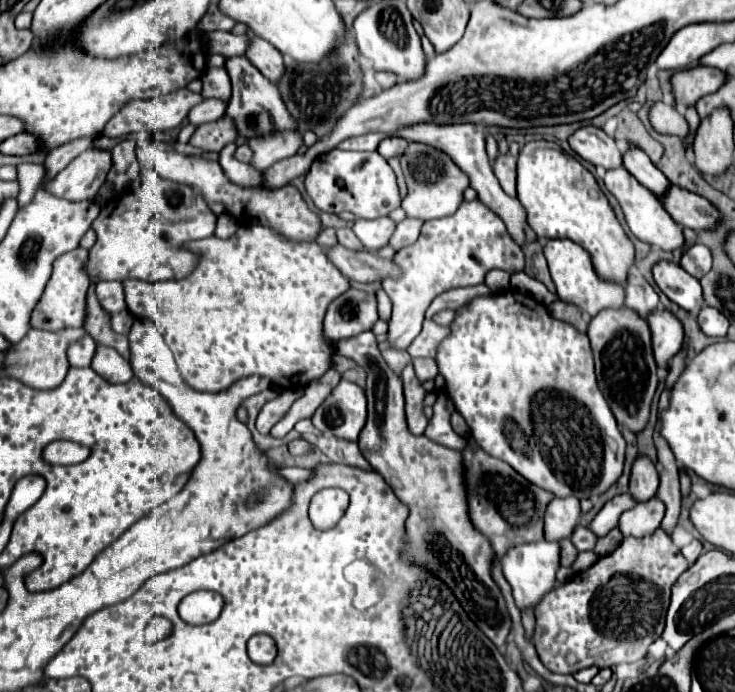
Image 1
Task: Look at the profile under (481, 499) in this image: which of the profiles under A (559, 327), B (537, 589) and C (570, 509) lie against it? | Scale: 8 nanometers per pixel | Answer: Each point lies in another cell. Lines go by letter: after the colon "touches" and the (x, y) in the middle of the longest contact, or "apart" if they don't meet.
A: touches (510, 466)
B: touches (521, 544)
C: touches (543, 518)

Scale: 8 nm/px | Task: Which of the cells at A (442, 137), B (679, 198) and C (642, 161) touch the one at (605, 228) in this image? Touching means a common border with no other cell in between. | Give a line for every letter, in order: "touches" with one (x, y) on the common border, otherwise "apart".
A: touches (525, 218)
B: apart
C: apart

